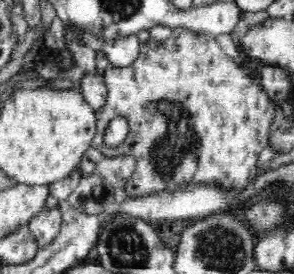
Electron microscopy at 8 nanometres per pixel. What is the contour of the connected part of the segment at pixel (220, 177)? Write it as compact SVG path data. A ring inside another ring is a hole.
M176 27L171 32L171 35L163 41L157 41L150 38L148 41L140 43L140 55L137 61L130 67L115 68L111 65L107 66L105 72L102 73L104 83L108 88L107 104L101 112L97 112L97 130L96 137L93 139L91 146L103 152L107 156L118 156L123 154L131 154L137 158L137 165L135 165L135 173L131 179L124 186L126 194L132 197L141 197L148 193L155 191L175 191L175 189L193 187L197 183L207 183L207 181L218 181L218 185L222 185L224 189L243 189L251 178L257 175L257 163L261 150L269 150L269 137L271 137L271 125L273 125L273 118L275 117L275 106L278 102L271 100L265 91L261 88L258 79L251 79L245 69L239 67L235 61L226 55L221 50L215 37L209 34L201 34L191 31L186 27ZM116 118L123 118L129 124L129 133L123 143L116 146L109 146L105 144L105 133L109 128L109 123Z

